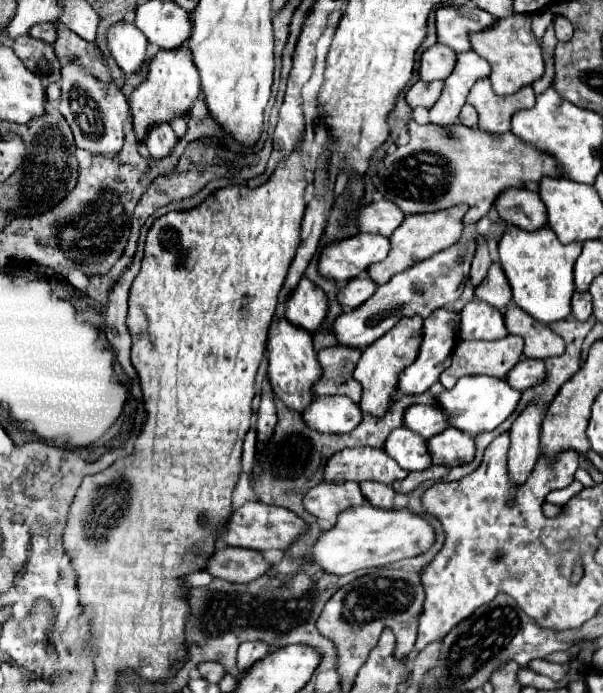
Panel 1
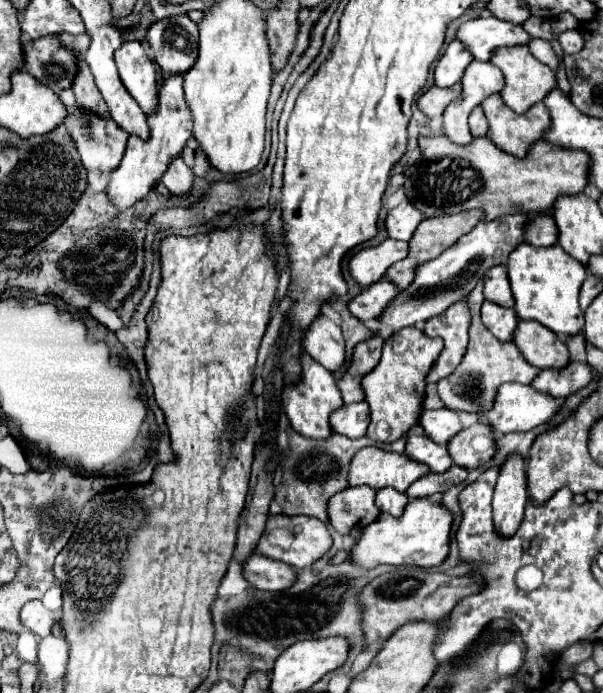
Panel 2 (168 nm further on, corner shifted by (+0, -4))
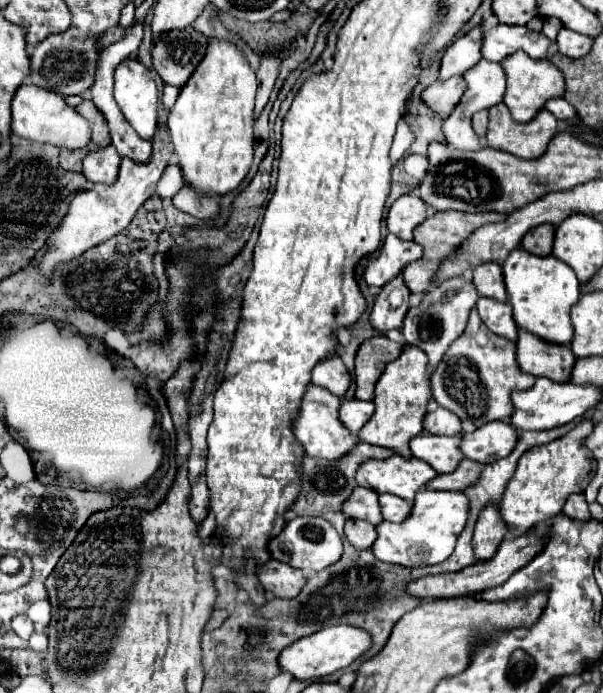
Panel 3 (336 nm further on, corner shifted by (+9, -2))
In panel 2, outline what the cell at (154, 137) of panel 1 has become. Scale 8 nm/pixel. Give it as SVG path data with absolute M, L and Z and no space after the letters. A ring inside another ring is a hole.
M178 156L176 160L170 162L162 182L170 190L170 194L174 194L174 196L188 196L192 192L192 186L194 186L194 172Z

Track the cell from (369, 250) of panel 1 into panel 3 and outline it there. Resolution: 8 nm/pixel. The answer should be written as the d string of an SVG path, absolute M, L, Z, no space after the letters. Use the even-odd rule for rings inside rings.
M387 234L381 252L375 258L369 258L365 272L363 272L363 280L369 286L377 286L381 288L383 284L387 284L391 278L401 274L401 268L407 262L413 262L417 258L421 258L423 250L419 244L415 242L407 242L401 240L393 234Z

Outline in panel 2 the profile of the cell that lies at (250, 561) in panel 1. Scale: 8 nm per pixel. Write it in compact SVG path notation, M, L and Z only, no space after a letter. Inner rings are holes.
M254 554L244 564L244 578L258 590L286 590L296 582L296 570L290 564Z

